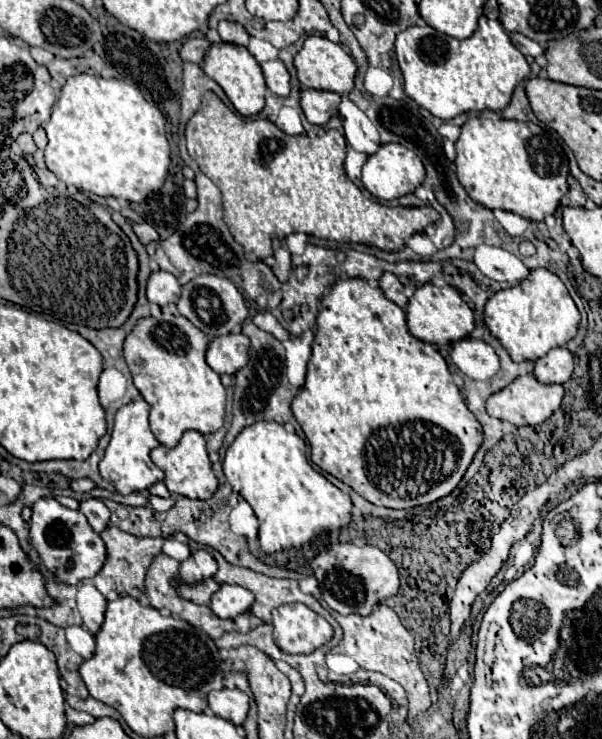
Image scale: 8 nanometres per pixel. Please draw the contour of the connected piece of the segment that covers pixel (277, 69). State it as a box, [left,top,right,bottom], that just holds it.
[261,60,291,96]

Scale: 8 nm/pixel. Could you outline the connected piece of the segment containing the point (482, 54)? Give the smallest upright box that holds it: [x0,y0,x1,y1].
[395,16,531,120]

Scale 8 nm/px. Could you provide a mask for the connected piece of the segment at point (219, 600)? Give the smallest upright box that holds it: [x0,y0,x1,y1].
[209,584,253,618]

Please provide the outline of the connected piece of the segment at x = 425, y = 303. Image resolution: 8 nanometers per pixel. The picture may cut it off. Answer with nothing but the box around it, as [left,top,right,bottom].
[407,284,475,346]

